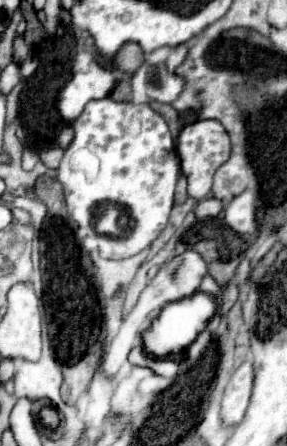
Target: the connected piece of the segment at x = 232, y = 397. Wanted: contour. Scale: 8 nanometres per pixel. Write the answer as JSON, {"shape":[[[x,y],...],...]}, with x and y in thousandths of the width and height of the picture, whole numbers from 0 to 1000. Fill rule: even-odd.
{"shape":[[[850,812],[808,839],[774,892],[774,915],[767,915],[767,937],[780,955],[822,955],[843,946],[871,901],[871,883],[878,883],[878,852],[885,852],[878,812]]]}

